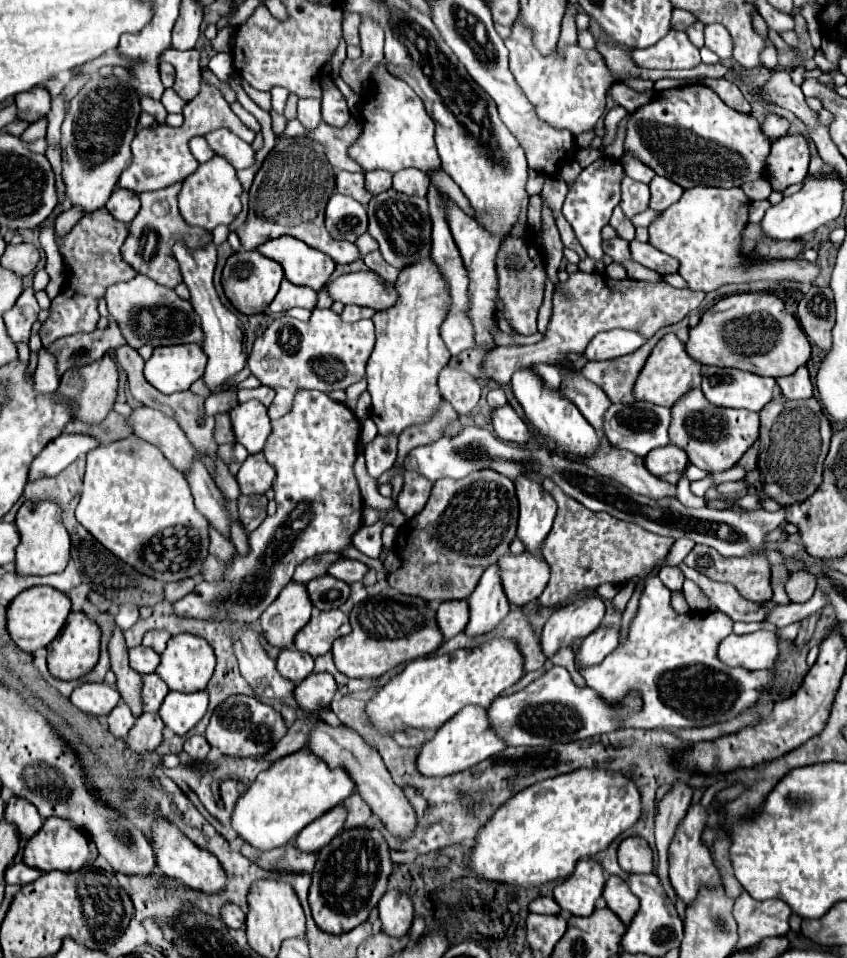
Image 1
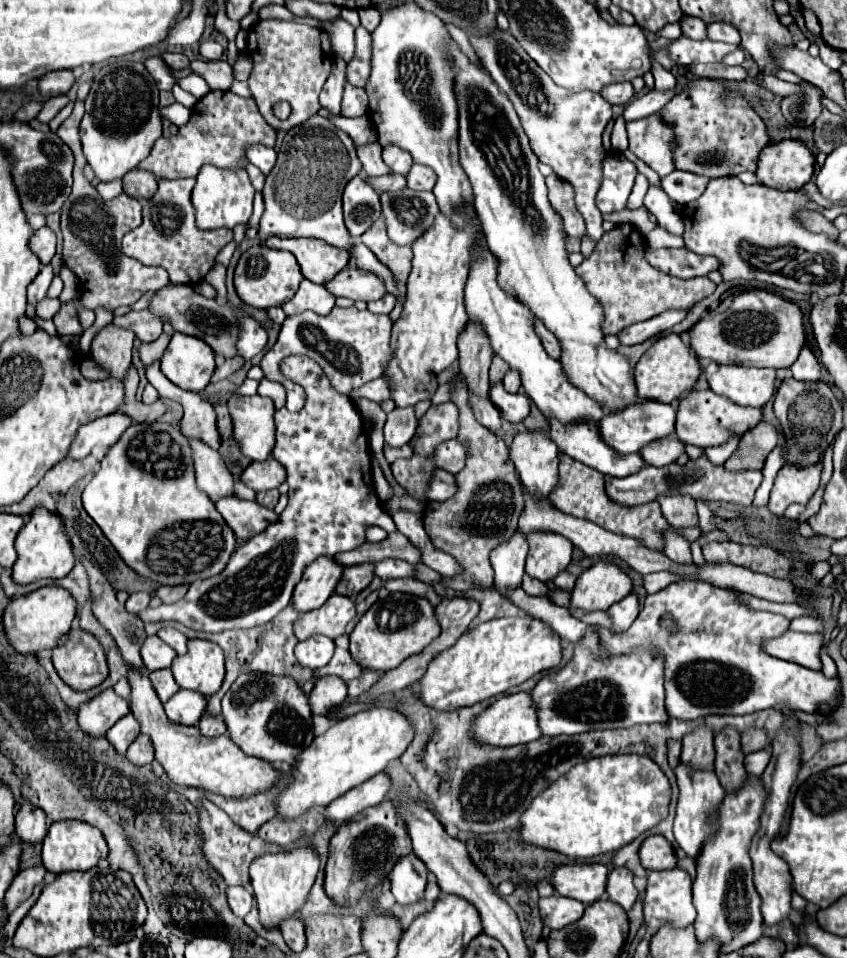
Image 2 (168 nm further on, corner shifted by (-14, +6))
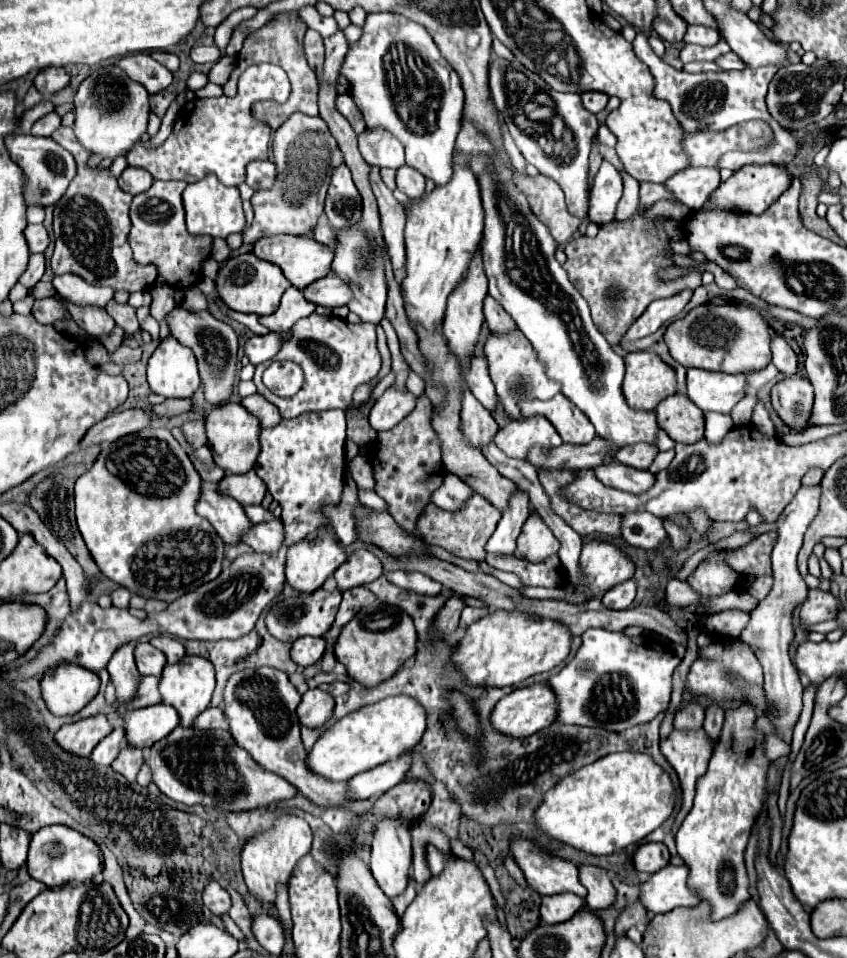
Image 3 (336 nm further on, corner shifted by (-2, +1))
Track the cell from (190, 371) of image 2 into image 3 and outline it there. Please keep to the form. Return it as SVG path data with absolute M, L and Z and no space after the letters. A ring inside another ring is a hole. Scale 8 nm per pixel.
M172 335L162 339L148 359L148 385L162 397L192 397L200 387L196 357Z

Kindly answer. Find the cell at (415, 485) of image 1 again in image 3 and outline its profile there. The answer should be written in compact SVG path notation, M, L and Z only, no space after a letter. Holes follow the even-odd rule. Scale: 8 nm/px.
M446 473L444 485L432 495L432 503L444 511L458 511L472 497L472 491L474 489L468 487L462 479L458 479L452 473Z

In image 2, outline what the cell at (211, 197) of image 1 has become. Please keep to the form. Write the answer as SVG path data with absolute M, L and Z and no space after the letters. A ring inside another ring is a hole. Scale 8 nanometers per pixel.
M204 166L196 178L196 186L192 190L192 206L196 210L196 226L202 230L214 228L234 228L236 224L246 224L252 216L252 200L254 200L254 186L246 170L232 170L232 168L216 168Z

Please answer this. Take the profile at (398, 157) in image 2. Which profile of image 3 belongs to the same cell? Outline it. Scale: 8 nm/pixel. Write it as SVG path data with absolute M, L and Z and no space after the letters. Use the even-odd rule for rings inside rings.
M366 129L358 135L358 147L372 167L398 169L404 165L404 145L386 129Z

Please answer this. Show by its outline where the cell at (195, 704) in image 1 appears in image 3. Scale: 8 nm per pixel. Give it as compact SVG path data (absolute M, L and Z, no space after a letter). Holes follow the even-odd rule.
M164 703L144 707L144 709L124 711L118 713L118 717L126 731L126 743L138 749L146 749L154 745L156 741L164 739L172 729L180 725L176 709Z

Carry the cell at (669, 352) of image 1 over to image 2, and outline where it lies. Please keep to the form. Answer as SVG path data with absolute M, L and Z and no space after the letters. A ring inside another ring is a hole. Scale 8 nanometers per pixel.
M674 332L662 336L636 364L634 368L634 378L636 378L636 388L638 388L638 396L646 398L646 400L660 400L660 402L674 402L678 400L682 394L690 392L698 380L698 376L702 374L700 370L700 362L694 356L694 350L682 342L682 338Z

